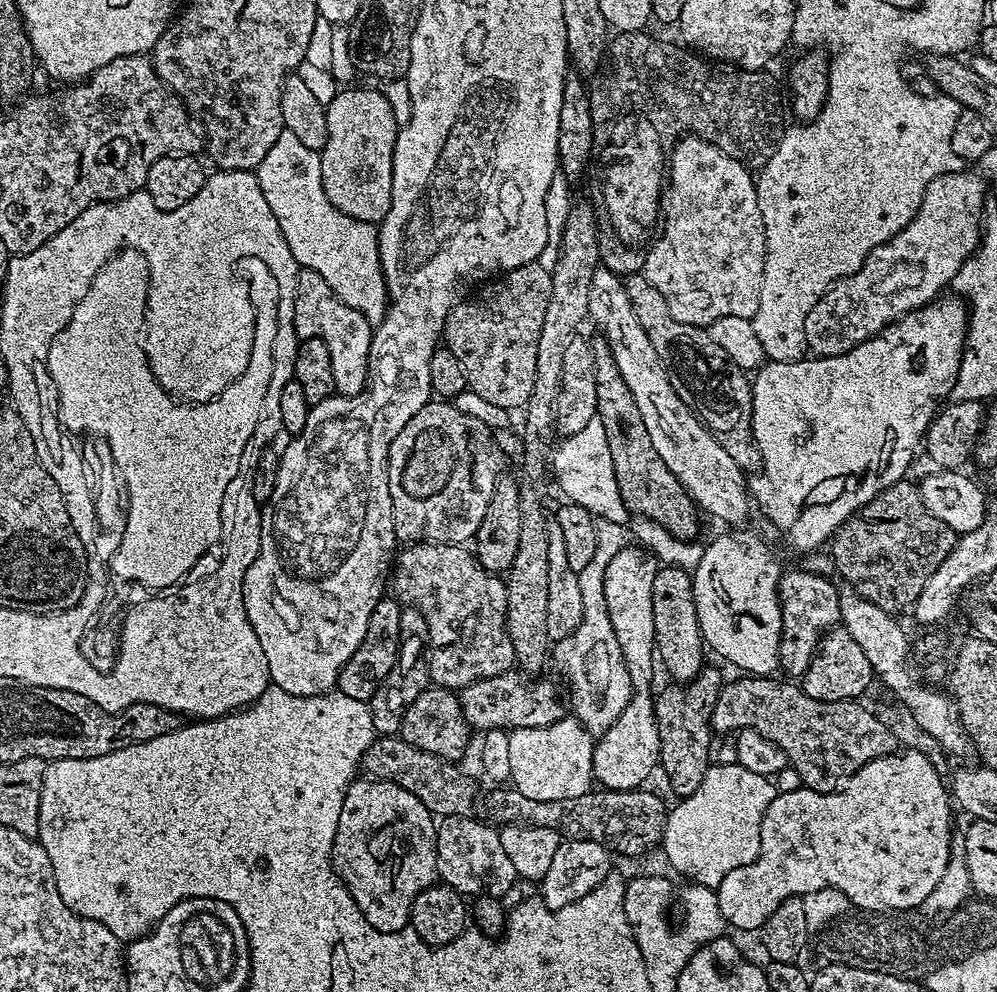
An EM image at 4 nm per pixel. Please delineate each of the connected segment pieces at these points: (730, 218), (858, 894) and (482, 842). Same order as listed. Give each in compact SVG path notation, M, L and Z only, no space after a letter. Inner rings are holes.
M694 140L680 145L673 169L672 196L668 196L668 232L664 232L664 240L660 240L660 244L656 244L656 252L652 252L652 256L648 256L648 273L643 276L643 279L650 282L650 286L654 286L654 290L658 290L658 294L662 294L662 298L666 298L666 306L670 306L670 314L674 314L674 318L678 318L678 322L683 324L699 324L701 326L709 326L715 320L727 316L752 320L758 310L759 295L762 292L764 256L766 254L766 234L763 230L761 211L758 210L758 194L754 176L749 167L728 162L728 160L720 158L714 150L710 150L708 145L696 143Z
M897 750L891 756L879 756L870 762L866 762L856 771L855 776L848 777L846 783L839 790L816 792L813 788L795 787L790 789L789 792L784 792L784 790L777 791L775 798L770 802L770 806L766 806L766 814L762 818L758 858L738 870L732 870L726 874L719 888L715 889L718 906L725 925L732 927L733 924L734 927L741 928L744 932L753 931L752 933L755 933L763 928L766 918L770 918L770 914L774 914L774 910L778 910L778 906L782 906L782 902L786 902L791 896L803 898L823 888L834 888L837 892L843 893L852 905L864 912L884 914L889 910L907 911L924 903L924 899L938 886L942 874L946 874L948 861L952 858L954 844L954 841L952 841L952 808L954 812L954 804L950 799L945 777L943 780L936 773L936 768L932 765L930 757L923 756L920 752Z
M446 816L437 823L436 871L443 883L465 898L504 898L518 880L506 850L502 850L499 831L491 823L472 816Z

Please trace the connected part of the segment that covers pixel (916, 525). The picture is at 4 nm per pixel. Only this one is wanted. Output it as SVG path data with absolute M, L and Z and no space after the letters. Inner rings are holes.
M915 483L908 488L896 488L892 484L878 493L869 504L858 509L841 528L836 529L830 540L832 562L835 571L844 578L843 583L887 612L900 614L903 608L911 609L926 582L950 554L958 537L948 536L950 526L944 528L944 536L940 536L941 522L936 524L938 518L932 520L934 514L928 516L928 513L930 510L926 510L926 502L922 502L920 489Z

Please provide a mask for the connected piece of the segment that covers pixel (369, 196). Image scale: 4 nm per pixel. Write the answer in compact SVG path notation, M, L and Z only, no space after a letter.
M379 87L376 88L344 88L332 101L326 104L326 142L324 147L319 149L320 165L322 166L322 190L326 190L326 198L330 198L330 202L334 207L349 215L358 222L366 222L379 226L386 218L386 214L392 205L392 171L394 170L394 146L396 145L396 133L398 131L398 121L394 118L394 110L390 106L390 102L384 97L383 91Z

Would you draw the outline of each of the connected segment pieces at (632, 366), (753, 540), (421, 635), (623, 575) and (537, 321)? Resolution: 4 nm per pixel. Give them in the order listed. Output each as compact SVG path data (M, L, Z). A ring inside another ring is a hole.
M607 266L597 268L592 279L588 295L588 315L591 323L596 323L604 331L603 339L614 358L614 366L618 366L618 374L622 374L622 382L630 386L630 394L634 394L634 402L638 405L638 411L642 413L642 422L646 422L646 430L650 430L650 442L654 442L654 450L658 450L658 458L666 462L670 474L678 478L685 492L705 513L708 511L714 519L728 524L724 526L743 525L740 523L748 516L748 504L750 508L750 488L746 483L745 473L736 465L734 458L730 458L730 454L726 454L722 445L712 437L708 427L689 410L686 402L682 402L682 398L674 390L668 369L658 358L650 338L646 338L646 330L642 330L638 322L638 314L634 314L634 306L630 306L625 281L620 281Z
M728 530L725 536L720 536L704 553L700 556L700 561L696 564L696 572L692 576L692 589L694 590L694 602L696 603L696 613L698 614L698 622L700 623L700 633L704 636L704 643L709 649L712 648L716 652L721 652L726 659L732 664L737 664L738 667L744 668L745 673L755 674L757 676L767 677L768 672L777 663L780 655L780 631L782 630L782 610L780 609L780 578L782 575L782 567L776 560L772 560L772 556L768 553L768 544L760 536L755 536L752 532L740 532L744 530Z
M405 607L402 611L402 626L400 627L400 653L386 678L374 690L371 700L367 701L368 709L374 722L374 730L380 736L396 736L400 731L400 723L414 698L429 687L428 662L426 659L426 641L428 631L426 620L415 608Z
M628 546L609 557L604 574L606 610L616 639L615 647L618 650L620 648L619 659L623 661L623 668L628 671L633 693L637 697L653 695L652 684L648 679L652 676L652 660L654 664L658 656L652 600L654 576L659 567L659 561L648 551L638 546Z
M537 262L518 266L489 279L479 291L461 300L444 323L443 343L461 363L471 394L473 392L478 399L485 400L496 408L523 409L530 398L530 390L534 390L538 338L542 334L542 318L546 318L546 302L550 302L552 289L552 273L542 265L543 263Z

